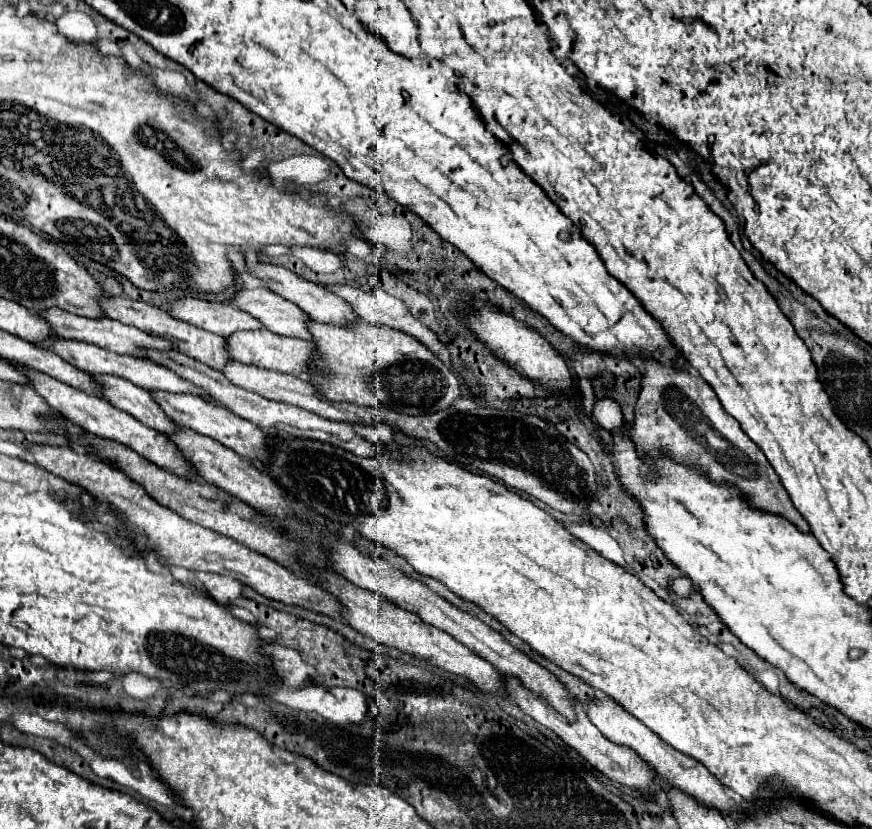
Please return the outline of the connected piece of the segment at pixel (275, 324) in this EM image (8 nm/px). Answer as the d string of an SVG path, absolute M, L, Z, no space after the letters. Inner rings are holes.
M240 289L232 303L238 309L260 319L264 327L270 329L272 333L314 341L308 329L310 315L304 313L296 303L286 301L276 293L270 293L266 289Z

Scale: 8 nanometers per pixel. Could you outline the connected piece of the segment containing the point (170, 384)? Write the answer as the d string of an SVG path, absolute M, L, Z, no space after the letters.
M44 341L44 345L40 345L44 349L56 349L56 353L60 353L68 363L76 365L78 369L88 369L88 373L92 375L116 375L122 377L146 391L166 391L166 393L190 393L196 397L202 397L204 401L210 401L214 405L218 405L214 401L214 397L210 397L202 387L196 387L190 381L184 381L180 375L176 375L174 371L170 371L168 367L160 367L152 361L136 361L136 357L124 357L124 355L116 355L116 353L108 353L106 349L100 349L96 345L88 345L84 341Z

